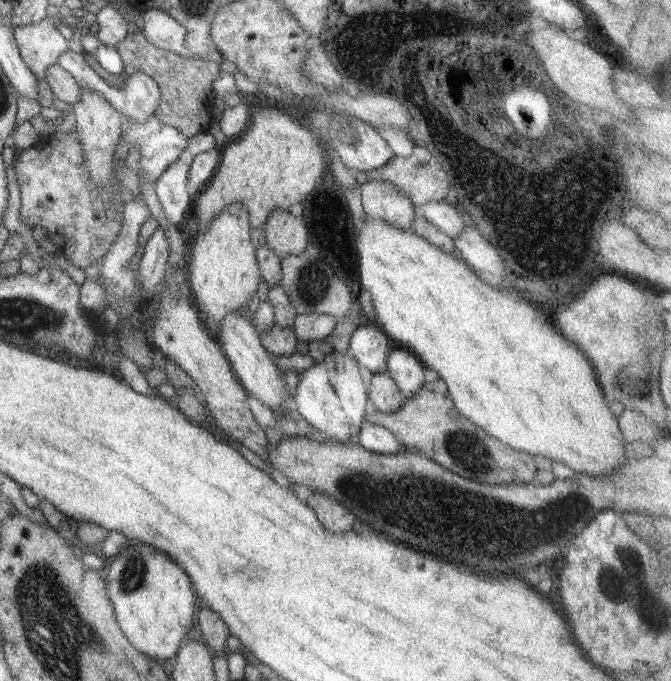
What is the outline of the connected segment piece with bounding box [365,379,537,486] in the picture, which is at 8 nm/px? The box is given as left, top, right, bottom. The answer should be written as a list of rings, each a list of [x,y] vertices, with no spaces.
[[[441,379],[425,382],[412,398],[407,398],[400,410],[392,413],[376,411],[366,414],[365,422],[387,428],[404,449],[420,453],[452,470],[454,474],[476,480],[480,484],[530,484],[535,482],[537,468],[534,456],[520,453],[478,428],[456,408],[449,389]]]

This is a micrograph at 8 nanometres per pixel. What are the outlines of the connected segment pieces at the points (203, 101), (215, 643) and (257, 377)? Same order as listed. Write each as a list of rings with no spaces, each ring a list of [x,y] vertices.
[[[137,30],[128,33],[117,46],[101,44],[94,57],[104,70],[121,78],[131,75],[134,71],[142,71],[152,77],[158,83],[162,94],[163,108],[157,108],[154,112],[162,123],[177,128],[188,137],[205,132],[210,127],[214,99],[212,86],[216,77],[220,76],[219,64],[223,61],[222,56],[218,60],[210,60],[212,64],[207,64],[201,57],[194,62],[192,59],[154,46],[142,31]]]
[[[198,607],[198,624],[202,630],[202,640],[215,655],[225,655],[228,652],[226,640],[230,629],[222,621],[220,615],[208,608]]]
[[[244,310],[228,314],[220,324],[220,330],[216,334],[226,358],[232,365],[232,371],[235,373],[243,388],[247,393],[252,394],[258,400],[262,401],[272,412],[284,411],[293,406],[293,397],[285,392],[283,386],[283,372],[278,369],[274,361],[274,356],[266,351],[262,345],[261,336],[255,330],[252,320]]]

